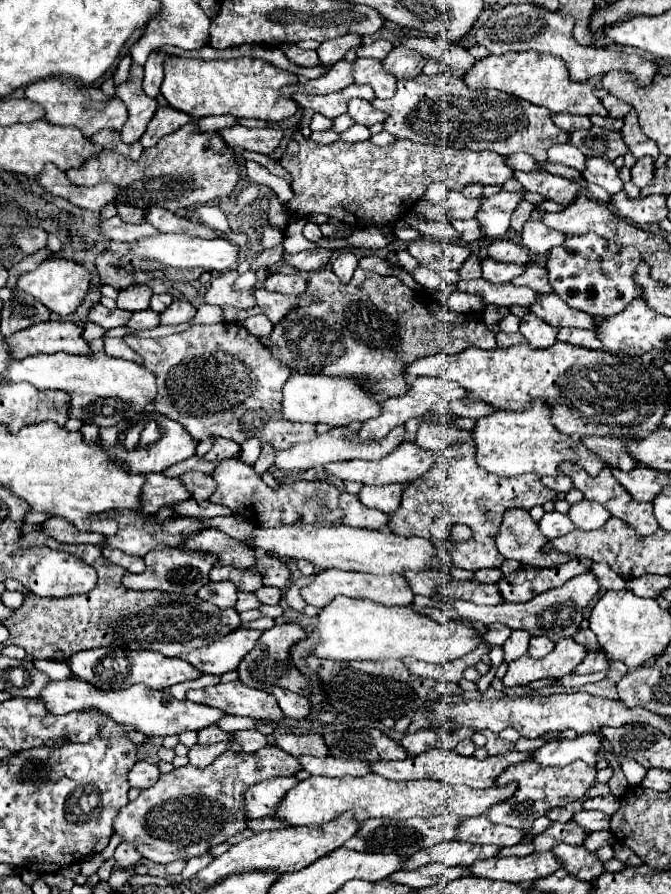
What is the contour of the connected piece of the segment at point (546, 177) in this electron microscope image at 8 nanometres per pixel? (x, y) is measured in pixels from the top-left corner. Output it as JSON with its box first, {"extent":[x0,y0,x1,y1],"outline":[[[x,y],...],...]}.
{"extent":[514,171,578,205],"outline":[[[514,171],[514,177],[524,185],[524,189],[534,191],[546,199],[552,199],[560,205],[568,205],[574,201],[576,193],[578,193],[578,185],[574,185],[568,179],[556,177],[548,171],[534,171],[534,173],[522,173],[522,171]]]}

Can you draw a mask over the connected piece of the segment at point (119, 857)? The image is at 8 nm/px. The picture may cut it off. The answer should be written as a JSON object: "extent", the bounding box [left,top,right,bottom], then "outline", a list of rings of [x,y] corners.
{"extent":[114,843,142,869],"outline":[[[120,843],[120,845],[116,847],[114,859],[116,859],[116,865],[128,869],[128,867],[134,867],[134,865],[142,859],[142,855],[136,851],[134,845],[130,845],[130,843]]]}

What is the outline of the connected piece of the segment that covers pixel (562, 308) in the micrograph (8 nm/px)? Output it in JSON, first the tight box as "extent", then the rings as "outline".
{"extent":[528,293,594,329],"outline":[[[540,293],[538,299],[528,307],[530,313],[538,315],[540,319],[548,321],[554,327],[580,327],[580,329],[594,329],[592,315],[584,311],[568,307],[556,293]]]}

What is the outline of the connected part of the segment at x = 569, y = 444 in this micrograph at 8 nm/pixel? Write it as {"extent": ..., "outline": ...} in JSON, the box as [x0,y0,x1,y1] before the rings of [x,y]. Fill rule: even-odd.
{"extent":[470,401,604,477],"outline":[[[542,401],[530,403],[524,411],[494,411],[494,415],[476,419],[470,433],[474,439],[476,463],[500,477],[514,477],[530,471],[536,475],[558,475],[558,465],[562,461],[578,463],[590,475],[596,475],[604,467],[604,461],[582,447],[576,439],[566,437],[552,427],[550,409]]]}

